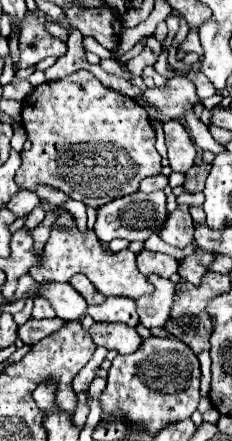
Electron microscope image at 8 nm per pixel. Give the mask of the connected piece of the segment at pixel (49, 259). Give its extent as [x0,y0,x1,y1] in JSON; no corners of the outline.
[30,212,152,300]

